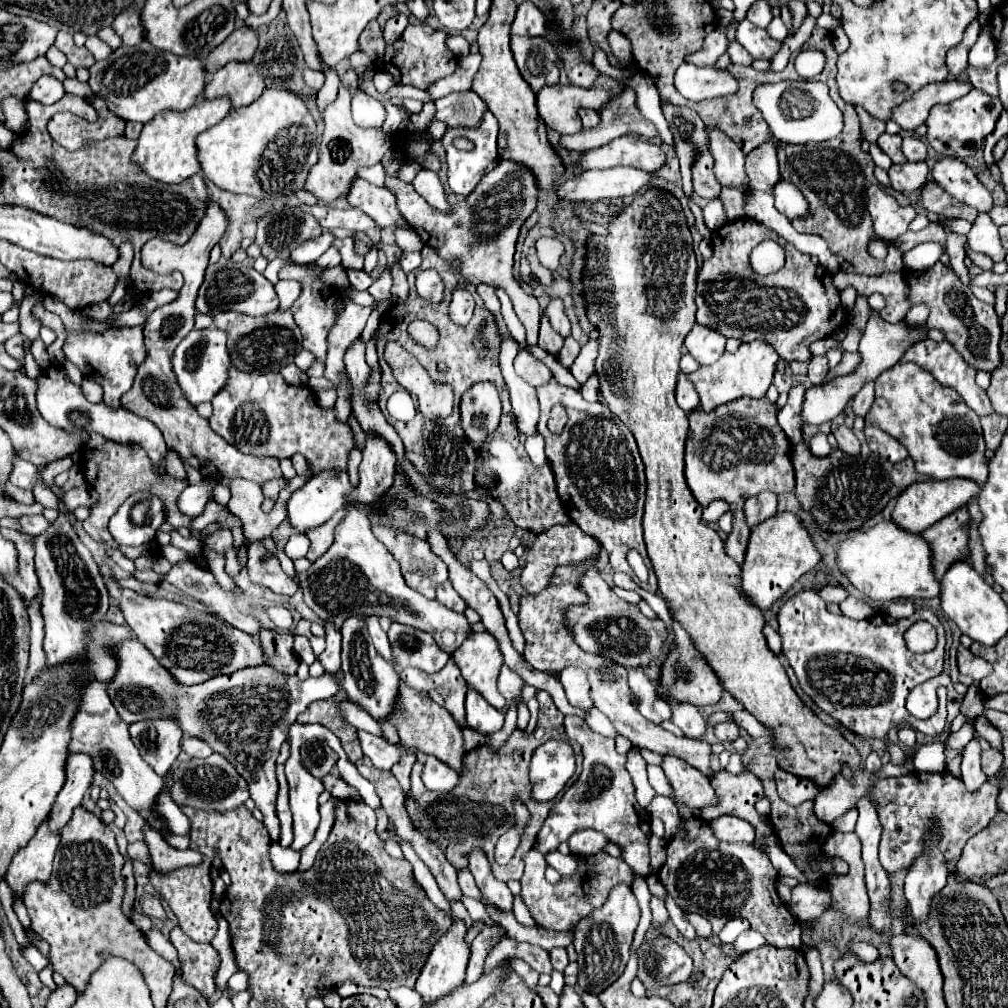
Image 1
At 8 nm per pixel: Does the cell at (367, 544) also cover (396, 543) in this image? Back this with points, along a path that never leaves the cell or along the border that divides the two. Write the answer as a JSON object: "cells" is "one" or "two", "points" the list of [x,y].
{"cells":"two","points":[[369,516],[372,532],[399,562],[407,585],[429,599],[436,599]]}

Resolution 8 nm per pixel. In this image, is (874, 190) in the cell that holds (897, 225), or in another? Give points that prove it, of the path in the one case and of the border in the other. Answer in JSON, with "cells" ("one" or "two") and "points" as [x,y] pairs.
{"cells":"one","points":[[885,208]]}

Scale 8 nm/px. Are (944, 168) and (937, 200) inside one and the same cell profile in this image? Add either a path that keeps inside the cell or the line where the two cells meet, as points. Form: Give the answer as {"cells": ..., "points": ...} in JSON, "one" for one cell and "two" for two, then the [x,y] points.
{"cells":"two","points":[[934,180],[945,193],[948,193],[948,196],[972,207],[978,212]]}

